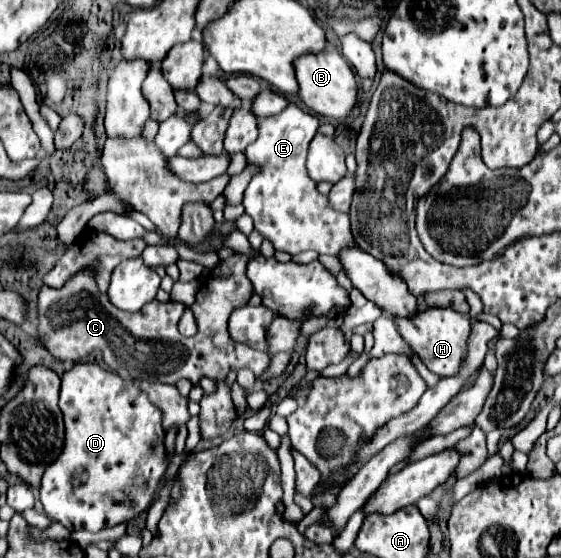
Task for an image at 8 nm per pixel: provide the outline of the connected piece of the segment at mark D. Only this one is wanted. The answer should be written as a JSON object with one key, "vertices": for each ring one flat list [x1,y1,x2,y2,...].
{"vertices":[[77,363,61,375,59,407,65,415,65,447,61,457,43,473,39,499,45,513,69,531,79,531,81,527,101,531,103,527,131,521,149,509,169,463,163,445,165,431,161,427,161,411,151,405,147,393,143,393,135,381,123,379,99,365]]}

